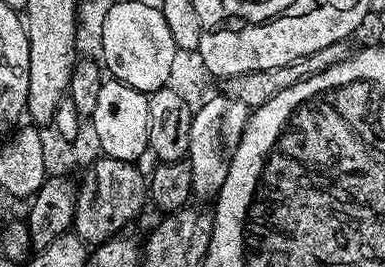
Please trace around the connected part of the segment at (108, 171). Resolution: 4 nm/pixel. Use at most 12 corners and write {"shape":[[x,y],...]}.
{"shape":[[103,156],[77,188],[74,235],[120,235],[147,204],[148,181]]}

